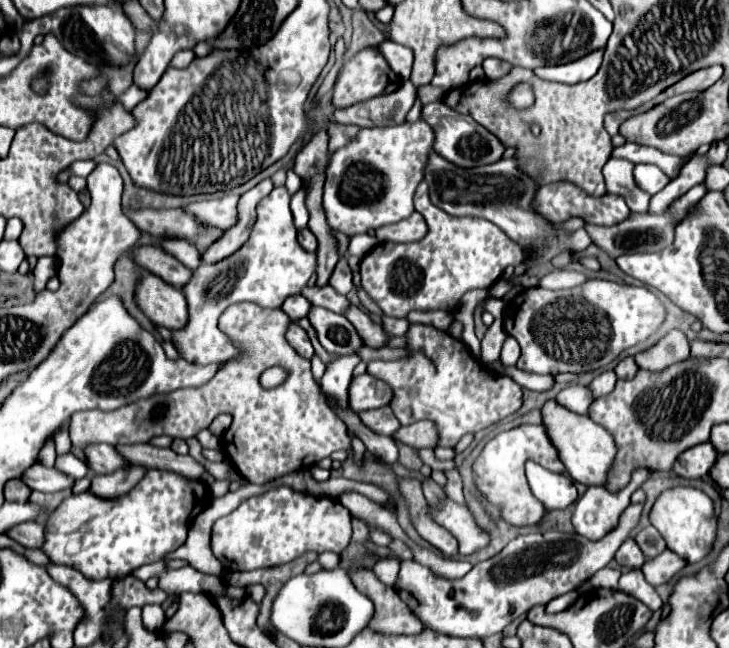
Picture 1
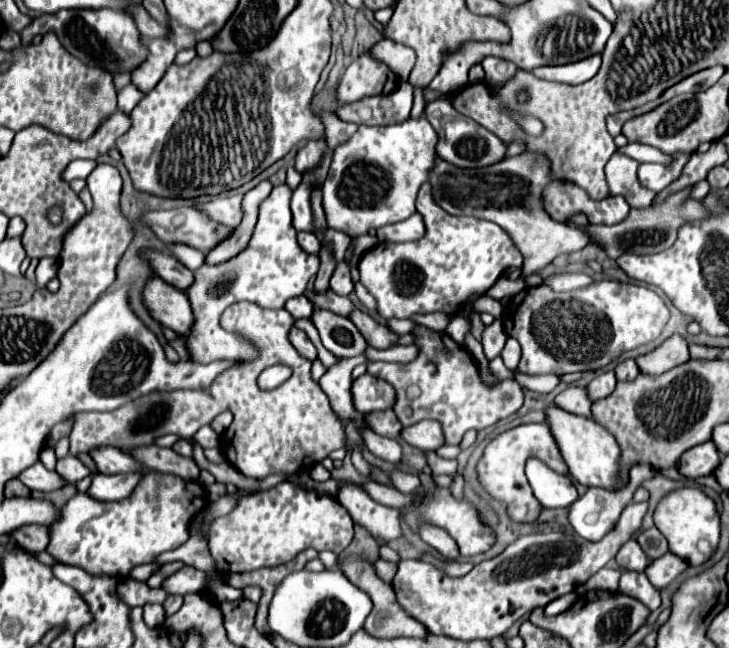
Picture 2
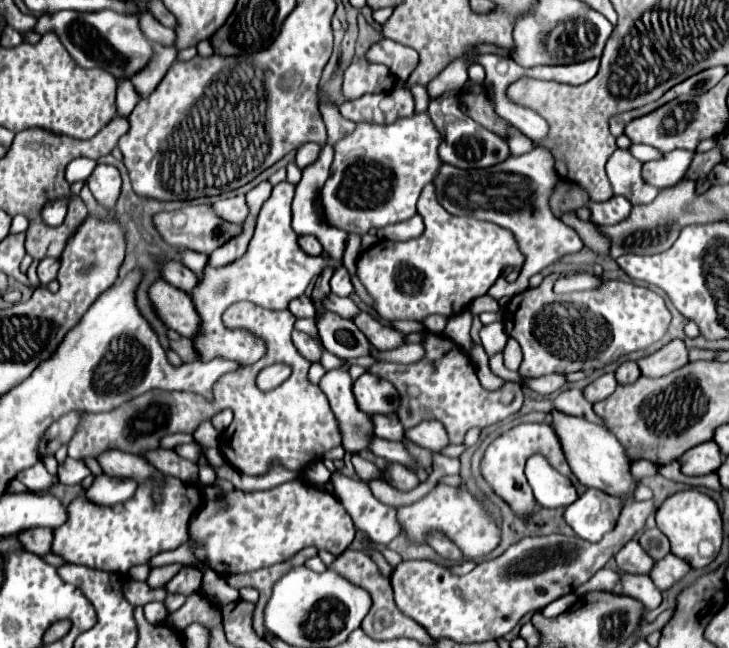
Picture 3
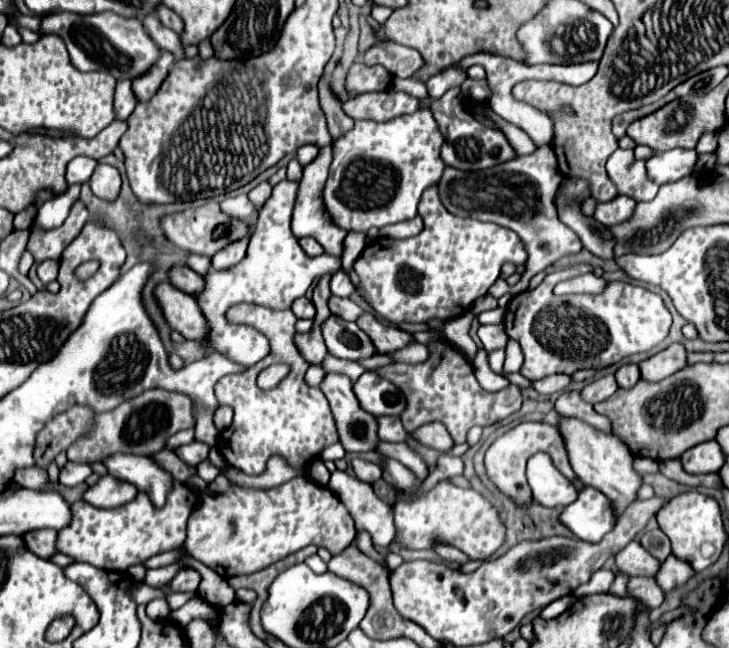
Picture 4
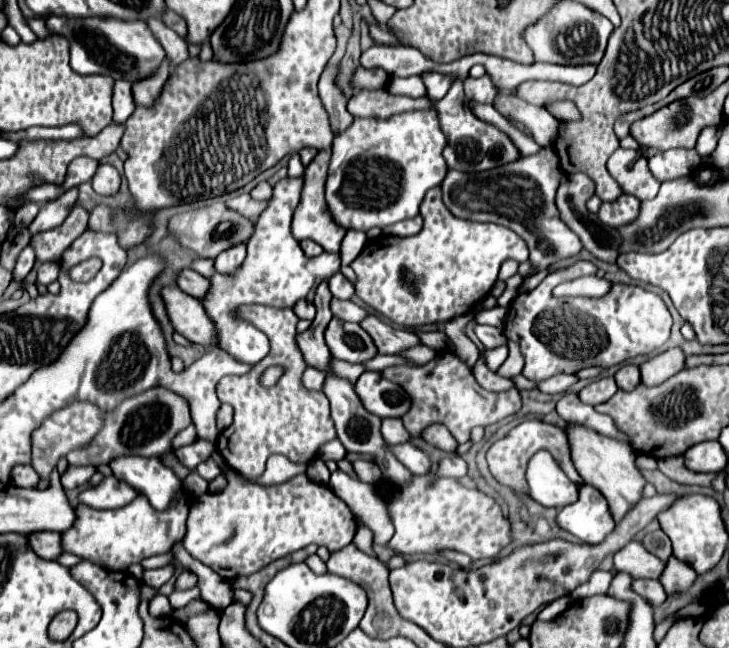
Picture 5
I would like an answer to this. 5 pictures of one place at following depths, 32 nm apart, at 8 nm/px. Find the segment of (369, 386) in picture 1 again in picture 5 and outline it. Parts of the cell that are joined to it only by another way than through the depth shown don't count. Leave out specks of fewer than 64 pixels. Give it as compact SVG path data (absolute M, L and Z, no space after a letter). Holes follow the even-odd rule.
M364 372L356 386L364 408L380 418L402 418L412 406L412 398L398 384L380 376L380 372Z

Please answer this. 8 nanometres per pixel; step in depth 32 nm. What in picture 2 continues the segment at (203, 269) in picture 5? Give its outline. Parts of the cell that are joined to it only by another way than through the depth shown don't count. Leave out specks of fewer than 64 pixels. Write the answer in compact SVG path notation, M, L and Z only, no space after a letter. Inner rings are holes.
M170 246L170 250L172 250L174 256L176 256L186 268L190 268L192 272L196 272L196 270L204 264L204 258L206 258L206 254L200 254L198 250L188 248L188 246Z

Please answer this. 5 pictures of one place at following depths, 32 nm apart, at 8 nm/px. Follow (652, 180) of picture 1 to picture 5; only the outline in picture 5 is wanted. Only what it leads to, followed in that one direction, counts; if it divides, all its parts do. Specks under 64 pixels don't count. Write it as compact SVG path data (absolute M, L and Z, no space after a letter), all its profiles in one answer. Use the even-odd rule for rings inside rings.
M676 148L676 150L666 150L652 160L648 160L648 166L652 168L652 174L664 182L664 180L674 180L680 176L690 176L694 174L696 166L702 162L698 152L686 150L686 148Z

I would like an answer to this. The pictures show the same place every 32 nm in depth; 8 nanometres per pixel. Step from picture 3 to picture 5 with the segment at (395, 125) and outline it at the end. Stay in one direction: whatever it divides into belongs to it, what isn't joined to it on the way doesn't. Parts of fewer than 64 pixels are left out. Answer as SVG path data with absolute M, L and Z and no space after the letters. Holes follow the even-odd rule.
M412 110L402 112L390 118L354 118L350 128L334 136L332 142L332 160L328 168L328 180L326 180L326 202L330 208L332 218L336 224L340 224L346 230L362 230L368 232L370 228L386 228L390 224L396 224L406 218L414 218L420 210L420 204L424 200L424 194L428 188L440 186L448 166L444 162L444 144L446 136L440 128L440 120L436 116L436 110ZM362 154L366 154L366 160L358 160ZM370 162L370 166L368 166ZM378 162L378 166L376 166Z

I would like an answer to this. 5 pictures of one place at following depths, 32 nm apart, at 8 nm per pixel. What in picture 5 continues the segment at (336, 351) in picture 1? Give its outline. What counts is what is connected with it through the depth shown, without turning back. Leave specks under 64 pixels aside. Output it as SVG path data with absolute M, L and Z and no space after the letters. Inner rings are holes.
M332 318L324 336L332 352L332 358L336 360L344 360L350 364L364 364L366 360L378 354L372 338L368 336L368 332L364 332L364 328L360 328L360 324Z

